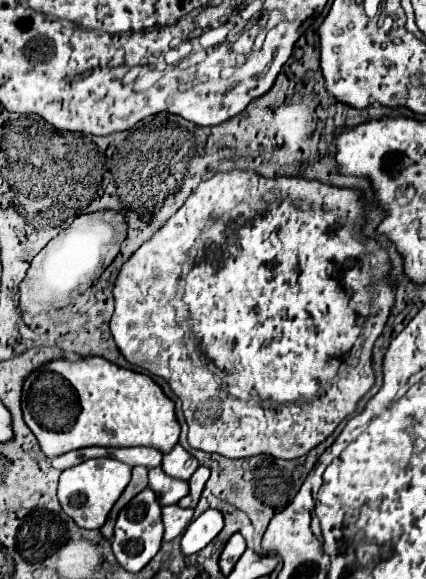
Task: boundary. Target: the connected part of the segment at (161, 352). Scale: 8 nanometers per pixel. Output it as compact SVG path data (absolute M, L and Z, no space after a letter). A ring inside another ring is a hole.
M218 172L206 182L202 182L198 186L198 190L184 202L184 206L170 218L170 222L164 224L164 228L160 228L160 232L156 232L150 240L142 244L132 254L132 258L128 262L124 262L124 266L116 278L116 284L114 284L116 310L110 320L110 330L112 330L114 342L130 364L136 364L156 376L162 376L170 384L174 394L182 400L184 418L190 428L188 442L192 448L198 448L204 452L218 452L226 458L244 458L244 456L254 456L254 454L264 452L274 458L290 460L296 456L304 456L310 448L314 448L326 436L330 436L348 414L354 412L356 402L374 384L375 378L371 368L373 346L382 334L395 302L394 288L386 282L386 276L390 270L388 255L382 249L377 250L375 254L366 250L366 238L360 234L360 226L362 226L362 204L360 204L358 192L354 192L354 190L326 186L326 184L304 180L304 178L268 180L268 178L258 176L256 172ZM189 272L190 296L186 296L183 301L190 308L189 315L182 322L191 322L191 329L182 326L182 322L176 320L176 308L172 306L172 301L176 297L182 298L185 278ZM374 303L378 312L376 315L372 314ZM370 328L374 328L373 334L368 332ZM188 338L198 342L196 346L200 349L200 358L192 358L190 352L186 350ZM358 344L360 344L360 358L358 356L354 358L354 352L358 352L354 348Z

